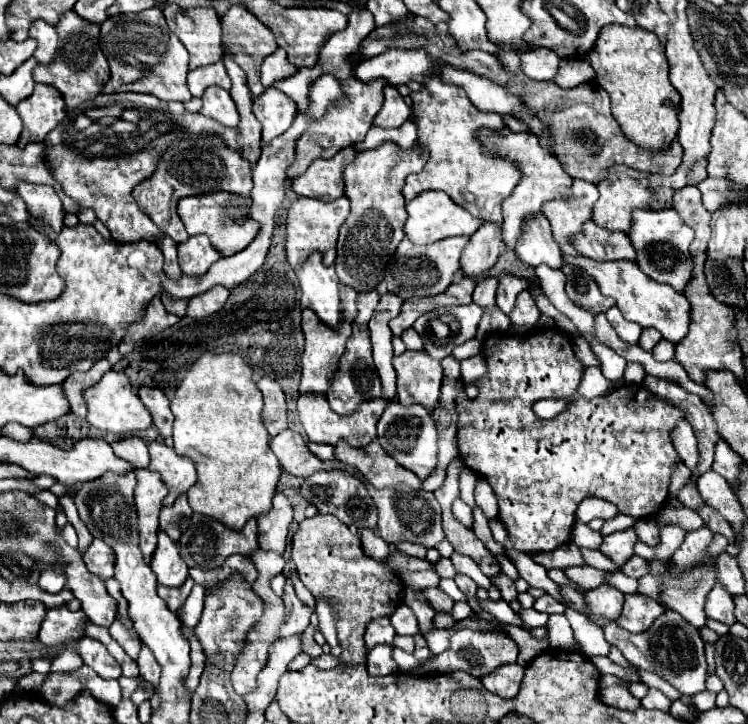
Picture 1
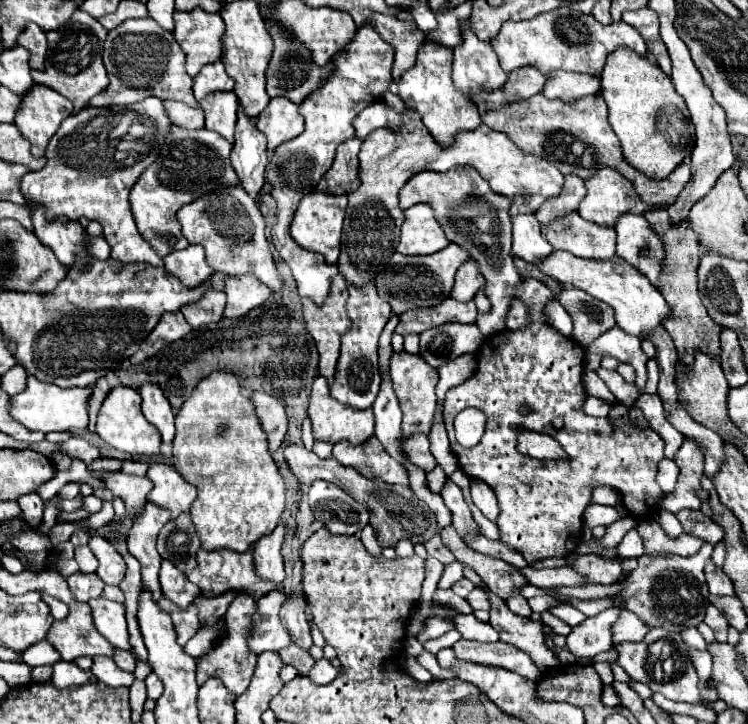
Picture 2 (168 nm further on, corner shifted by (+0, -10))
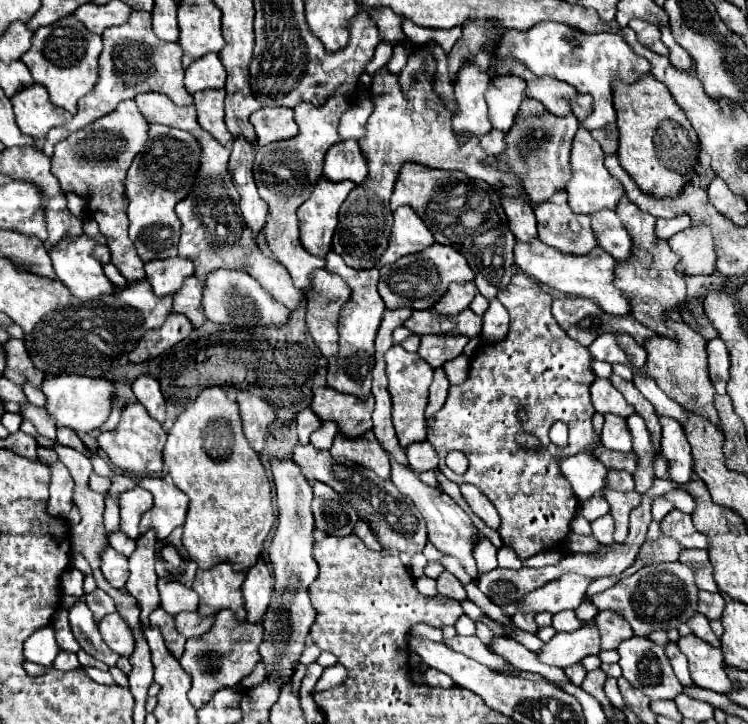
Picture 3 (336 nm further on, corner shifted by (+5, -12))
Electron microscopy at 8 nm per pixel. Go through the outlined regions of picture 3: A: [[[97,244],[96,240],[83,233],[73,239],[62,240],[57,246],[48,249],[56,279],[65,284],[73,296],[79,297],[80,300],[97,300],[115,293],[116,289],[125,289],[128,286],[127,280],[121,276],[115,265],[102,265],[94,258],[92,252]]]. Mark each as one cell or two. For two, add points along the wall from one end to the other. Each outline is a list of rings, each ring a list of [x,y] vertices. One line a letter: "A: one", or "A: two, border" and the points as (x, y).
A: two, border (103, 265), (104, 275), (116, 288)

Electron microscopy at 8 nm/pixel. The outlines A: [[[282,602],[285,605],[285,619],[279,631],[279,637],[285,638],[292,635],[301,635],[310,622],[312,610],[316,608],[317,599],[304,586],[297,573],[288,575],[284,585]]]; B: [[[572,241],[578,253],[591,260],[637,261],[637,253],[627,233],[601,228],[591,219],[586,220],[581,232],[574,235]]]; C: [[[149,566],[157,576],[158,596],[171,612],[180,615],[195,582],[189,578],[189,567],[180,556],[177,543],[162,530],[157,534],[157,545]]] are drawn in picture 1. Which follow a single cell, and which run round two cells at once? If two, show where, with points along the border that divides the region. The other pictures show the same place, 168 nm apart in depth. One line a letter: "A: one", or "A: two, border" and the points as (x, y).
A: two, border (289, 579), (294, 588), (294, 593), (312, 609)
B: one
C: two, border (188, 576), (179, 587), (159, 585)

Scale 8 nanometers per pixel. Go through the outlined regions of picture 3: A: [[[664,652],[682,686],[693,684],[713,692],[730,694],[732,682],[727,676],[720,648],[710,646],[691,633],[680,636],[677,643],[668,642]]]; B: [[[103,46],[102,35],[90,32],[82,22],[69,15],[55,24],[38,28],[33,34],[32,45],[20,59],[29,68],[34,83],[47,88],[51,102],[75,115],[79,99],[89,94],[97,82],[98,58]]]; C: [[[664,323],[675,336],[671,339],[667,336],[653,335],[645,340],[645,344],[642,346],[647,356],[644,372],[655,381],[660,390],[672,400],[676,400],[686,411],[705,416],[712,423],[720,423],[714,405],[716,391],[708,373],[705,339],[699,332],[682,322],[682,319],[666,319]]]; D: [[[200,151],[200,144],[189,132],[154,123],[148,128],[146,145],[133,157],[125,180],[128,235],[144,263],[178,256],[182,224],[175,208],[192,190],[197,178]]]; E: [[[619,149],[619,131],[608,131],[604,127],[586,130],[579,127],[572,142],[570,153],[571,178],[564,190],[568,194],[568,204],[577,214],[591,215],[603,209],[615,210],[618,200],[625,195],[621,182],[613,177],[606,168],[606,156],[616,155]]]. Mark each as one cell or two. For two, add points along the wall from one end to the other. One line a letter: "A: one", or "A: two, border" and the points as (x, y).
A: two, border (676, 643), (678, 649), (686, 657), (690, 679), (693, 683)
B: one
C: one
D: one
E: two, border (590, 131), (590, 136), (606, 155)

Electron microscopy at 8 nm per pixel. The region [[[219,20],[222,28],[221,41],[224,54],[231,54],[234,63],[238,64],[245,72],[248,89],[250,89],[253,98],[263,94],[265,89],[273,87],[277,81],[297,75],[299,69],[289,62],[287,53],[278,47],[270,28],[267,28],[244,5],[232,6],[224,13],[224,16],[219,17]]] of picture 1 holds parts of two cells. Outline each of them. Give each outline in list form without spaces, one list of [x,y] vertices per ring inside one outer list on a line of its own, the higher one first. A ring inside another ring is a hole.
[[[244,5],[232,6],[224,13],[224,16],[219,17],[219,20],[222,28],[221,41],[224,54],[231,54],[234,63],[245,72],[252,97],[260,96],[264,93],[265,86],[262,84],[259,69],[262,67],[263,60],[270,57],[278,48],[273,32]]]
[[[278,47],[276,51],[263,60],[262,67],[259,69],[262,84],[265,89],[273,87],[277,81],[283,81],[286,78],[297,75],[299,69],[290,63],[287,58],[287,53]]]

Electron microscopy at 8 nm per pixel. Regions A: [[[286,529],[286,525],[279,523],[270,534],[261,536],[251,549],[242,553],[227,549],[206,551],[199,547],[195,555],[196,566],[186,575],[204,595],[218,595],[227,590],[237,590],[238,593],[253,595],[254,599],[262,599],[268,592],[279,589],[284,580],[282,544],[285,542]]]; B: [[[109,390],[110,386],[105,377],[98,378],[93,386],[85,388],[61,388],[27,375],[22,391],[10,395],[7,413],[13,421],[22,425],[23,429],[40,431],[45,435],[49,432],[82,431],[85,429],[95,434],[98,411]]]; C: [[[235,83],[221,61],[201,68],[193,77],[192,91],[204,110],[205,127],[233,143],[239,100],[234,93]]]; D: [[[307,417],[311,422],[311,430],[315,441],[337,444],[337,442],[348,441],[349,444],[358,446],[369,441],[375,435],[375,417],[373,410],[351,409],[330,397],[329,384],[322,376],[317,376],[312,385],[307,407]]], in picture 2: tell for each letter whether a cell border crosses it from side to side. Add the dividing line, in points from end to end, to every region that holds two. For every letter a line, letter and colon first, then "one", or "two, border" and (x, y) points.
A: two, border (252, 548), (252, 561), (255, 571), (262, 577), (279, 585)
B: two, border (93, 386), (86, 401), (87, 428)
C: two, border (232, 91), (210, 91), (199, 103)
D: one

